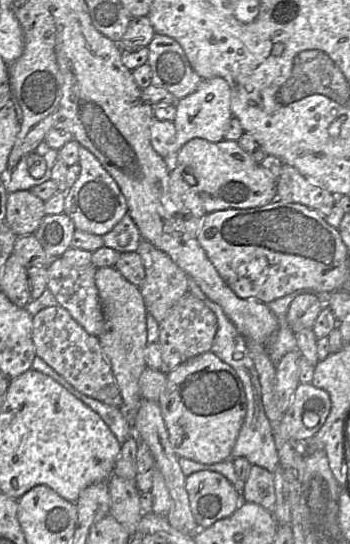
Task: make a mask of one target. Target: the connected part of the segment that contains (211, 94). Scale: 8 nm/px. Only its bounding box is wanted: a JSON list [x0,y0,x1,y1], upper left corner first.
[170,77,233,164]

